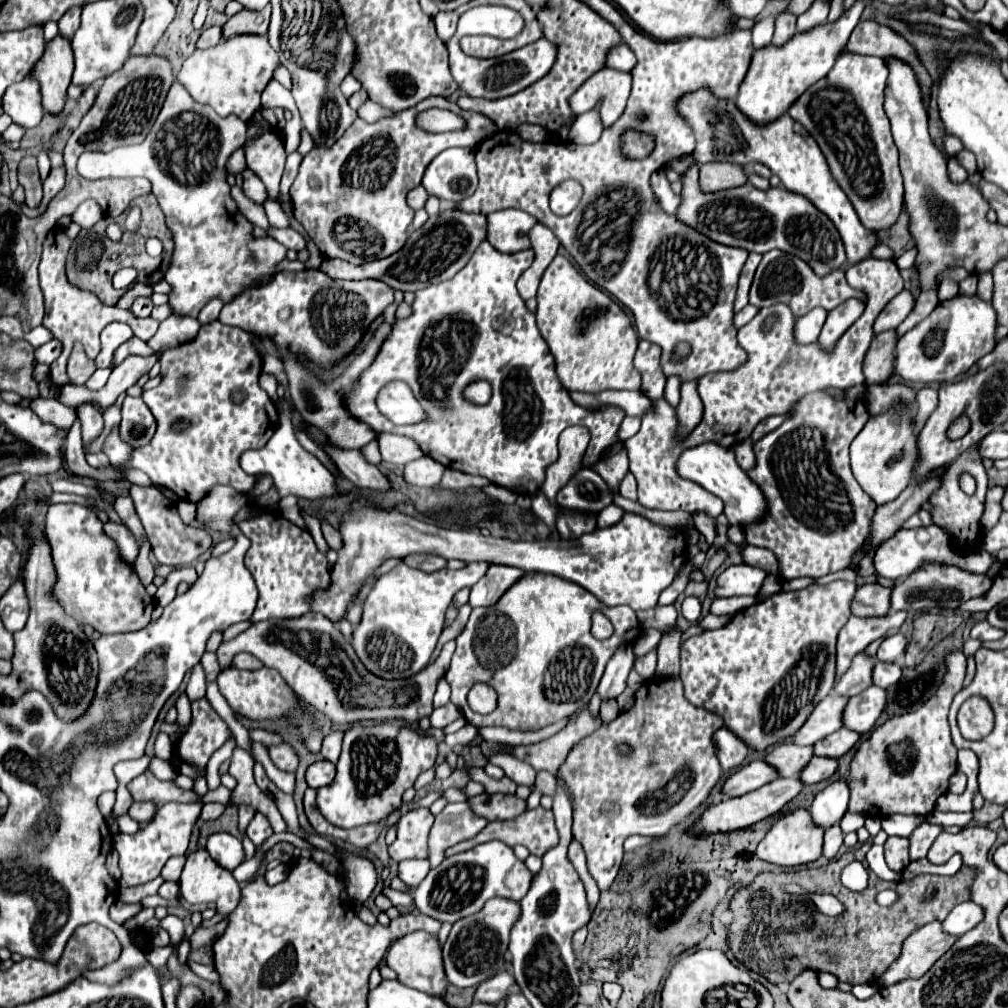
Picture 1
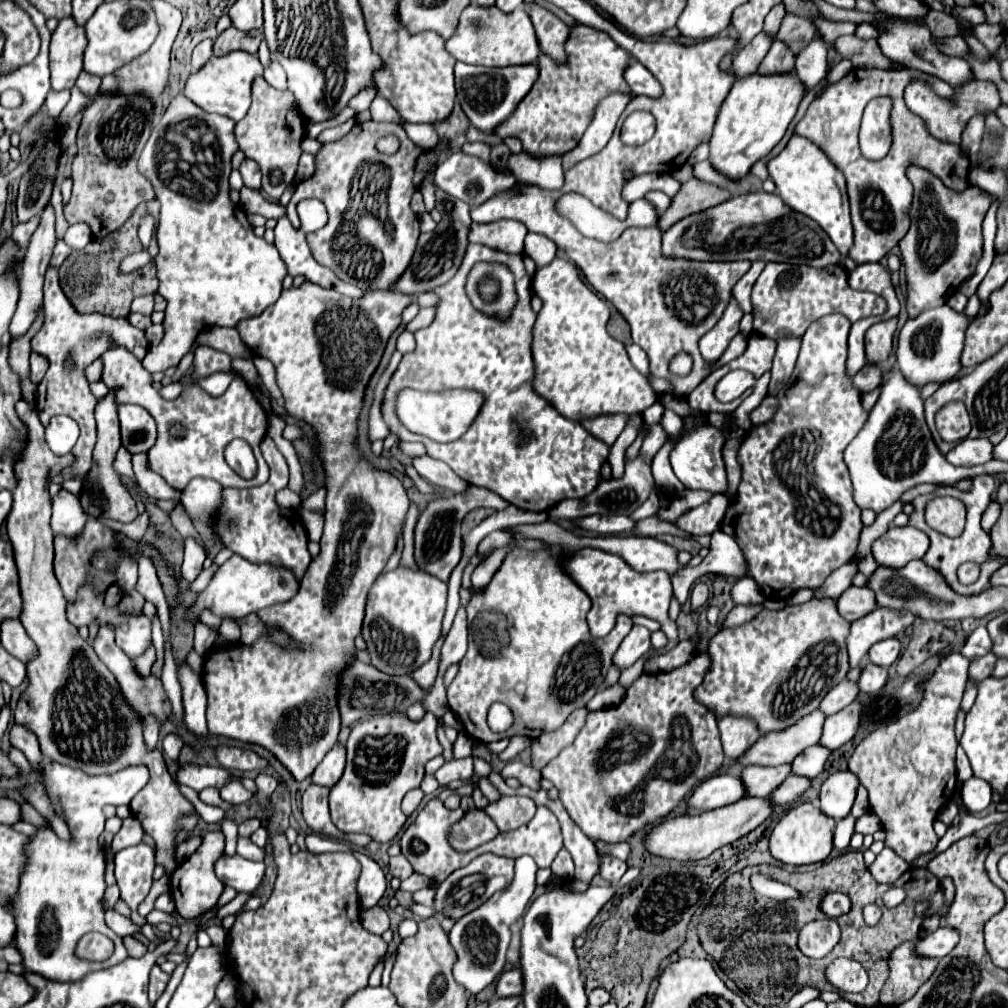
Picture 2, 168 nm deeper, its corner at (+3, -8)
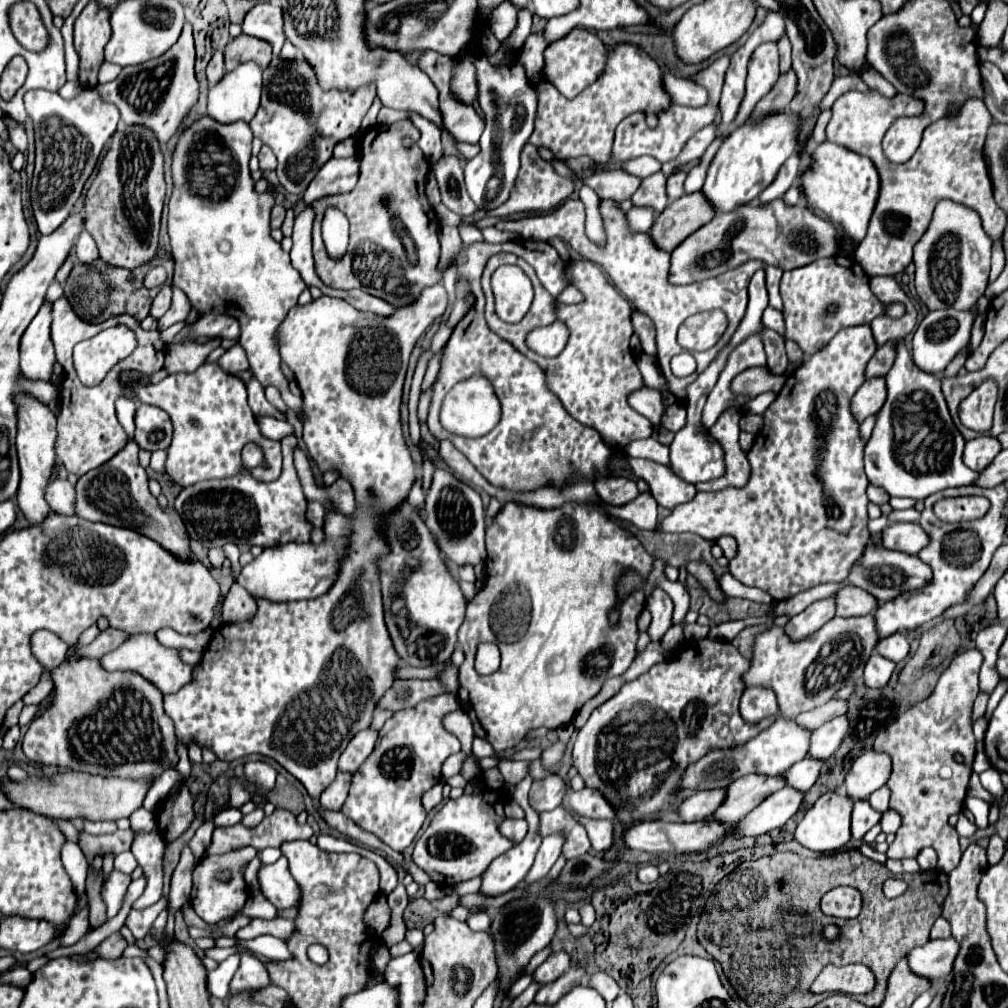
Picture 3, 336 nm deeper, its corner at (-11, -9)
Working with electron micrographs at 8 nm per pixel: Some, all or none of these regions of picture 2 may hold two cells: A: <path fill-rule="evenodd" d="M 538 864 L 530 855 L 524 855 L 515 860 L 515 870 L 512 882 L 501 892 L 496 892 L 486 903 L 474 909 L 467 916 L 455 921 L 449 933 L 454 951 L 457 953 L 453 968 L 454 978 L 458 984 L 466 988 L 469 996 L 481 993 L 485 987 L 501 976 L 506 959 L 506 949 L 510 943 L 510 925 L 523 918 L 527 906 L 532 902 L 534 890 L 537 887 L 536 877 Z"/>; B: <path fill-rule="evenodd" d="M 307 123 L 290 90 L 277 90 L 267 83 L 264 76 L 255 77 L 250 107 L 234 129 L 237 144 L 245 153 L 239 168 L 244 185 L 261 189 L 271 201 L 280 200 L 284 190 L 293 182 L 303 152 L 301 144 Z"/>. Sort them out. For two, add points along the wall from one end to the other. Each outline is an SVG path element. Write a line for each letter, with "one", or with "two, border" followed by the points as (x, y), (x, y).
A: one
B: two, border (245, 158), (252, 159), (259, 167), (261, 188)

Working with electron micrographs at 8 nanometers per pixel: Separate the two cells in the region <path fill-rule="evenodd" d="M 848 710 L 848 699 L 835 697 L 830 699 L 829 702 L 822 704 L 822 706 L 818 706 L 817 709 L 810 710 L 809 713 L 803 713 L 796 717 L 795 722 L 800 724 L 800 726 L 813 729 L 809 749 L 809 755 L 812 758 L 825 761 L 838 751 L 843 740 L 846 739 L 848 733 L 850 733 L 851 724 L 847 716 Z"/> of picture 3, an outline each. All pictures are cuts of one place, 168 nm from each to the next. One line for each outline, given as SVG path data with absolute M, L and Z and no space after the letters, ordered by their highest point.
M835 697L822 704L822 706L818 706L817 709L810 710L809 713L798 715L795 722L808 729L815 729L826 722L830 722L833 718L847 715L848 710L848 699Z
M842 715L813 729L809 755L821 761L831 758L838 751L843 740L847 738L850 727L850 719L847 715Z

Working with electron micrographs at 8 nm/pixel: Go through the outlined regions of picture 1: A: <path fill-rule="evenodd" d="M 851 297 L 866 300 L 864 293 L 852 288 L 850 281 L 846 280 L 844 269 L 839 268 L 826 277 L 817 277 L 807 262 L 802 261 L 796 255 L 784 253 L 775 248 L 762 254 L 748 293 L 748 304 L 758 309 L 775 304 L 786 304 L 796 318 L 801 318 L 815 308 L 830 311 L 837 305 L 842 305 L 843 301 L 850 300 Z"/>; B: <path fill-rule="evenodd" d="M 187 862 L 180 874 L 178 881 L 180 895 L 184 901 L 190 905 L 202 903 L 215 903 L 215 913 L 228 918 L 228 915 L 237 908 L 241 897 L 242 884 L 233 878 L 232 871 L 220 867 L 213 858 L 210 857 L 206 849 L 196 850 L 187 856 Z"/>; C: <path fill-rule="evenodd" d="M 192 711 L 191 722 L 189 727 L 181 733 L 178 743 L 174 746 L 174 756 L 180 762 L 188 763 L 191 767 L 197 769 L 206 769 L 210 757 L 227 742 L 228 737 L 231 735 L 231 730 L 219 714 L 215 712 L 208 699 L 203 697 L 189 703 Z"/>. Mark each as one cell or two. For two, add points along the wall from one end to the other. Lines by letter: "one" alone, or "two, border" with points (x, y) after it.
A: one
B: one
C: one

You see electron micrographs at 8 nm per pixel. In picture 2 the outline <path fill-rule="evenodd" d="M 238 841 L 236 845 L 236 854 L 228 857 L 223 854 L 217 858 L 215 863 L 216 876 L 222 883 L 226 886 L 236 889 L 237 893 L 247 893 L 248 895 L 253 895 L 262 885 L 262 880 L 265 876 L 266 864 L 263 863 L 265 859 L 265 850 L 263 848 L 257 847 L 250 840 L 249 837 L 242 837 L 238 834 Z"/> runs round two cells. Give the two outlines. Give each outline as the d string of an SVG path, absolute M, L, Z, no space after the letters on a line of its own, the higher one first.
M238 834L238 841L236 845L236 854L249 861L263 861L265 859L265 850L263 848L257 847L250 840L249 837L242 837Z
M223 854L217 858L215 863L215 872L216 876L222 883L225 883L226 886L236 889L237 893L247 893L248 895L253 895L262 885L262 880L264 879L266 871L266 864L263 861L249 861L240 857L240 855L234 854L233 856L228 857L226 854Z

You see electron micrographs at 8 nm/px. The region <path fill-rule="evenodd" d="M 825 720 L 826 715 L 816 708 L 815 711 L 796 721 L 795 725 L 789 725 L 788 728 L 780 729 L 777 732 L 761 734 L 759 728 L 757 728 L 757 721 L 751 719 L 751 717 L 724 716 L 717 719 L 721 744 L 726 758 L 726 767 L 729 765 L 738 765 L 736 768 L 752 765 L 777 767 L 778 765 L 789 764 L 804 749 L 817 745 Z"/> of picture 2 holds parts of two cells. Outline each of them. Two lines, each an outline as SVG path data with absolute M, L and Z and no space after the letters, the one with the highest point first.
M817 708L815 711L804 715L802 719L796 721L795 725L789 725L788 728L780 729L777 732L769 732L760 734L760 738L752 745L743 756L736 757L736 760L726 761L726 767L729 765L738 765L736 768L743 768L752 765L760 767L777 767L782 764L789 764L795 760L796 755L802 753L807 747L817 745L820 741L823 723L826 715L821 713Z
M724 716L717 719L726 761L736 760L760 738L757 721L751 717Z

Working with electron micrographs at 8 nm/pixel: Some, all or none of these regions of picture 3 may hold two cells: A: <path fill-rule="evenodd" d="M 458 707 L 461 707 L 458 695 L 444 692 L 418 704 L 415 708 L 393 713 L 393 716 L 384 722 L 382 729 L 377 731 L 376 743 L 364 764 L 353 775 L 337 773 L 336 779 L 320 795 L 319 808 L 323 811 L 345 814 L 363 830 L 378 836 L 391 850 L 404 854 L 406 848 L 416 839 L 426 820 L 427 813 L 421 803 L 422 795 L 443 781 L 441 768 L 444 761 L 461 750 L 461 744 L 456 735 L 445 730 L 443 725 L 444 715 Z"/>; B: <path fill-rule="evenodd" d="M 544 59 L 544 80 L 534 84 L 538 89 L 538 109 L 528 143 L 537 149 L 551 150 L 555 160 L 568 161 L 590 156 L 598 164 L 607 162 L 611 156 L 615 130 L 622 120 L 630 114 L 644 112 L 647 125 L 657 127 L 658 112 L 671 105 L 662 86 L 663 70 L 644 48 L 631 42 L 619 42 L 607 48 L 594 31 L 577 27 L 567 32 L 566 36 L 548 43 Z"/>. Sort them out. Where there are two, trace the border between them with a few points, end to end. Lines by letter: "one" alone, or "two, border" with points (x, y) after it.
A: two, border (352, 775), (347, 793), (341, 811)
B: two, border (608, 48), (604, 55), (601, 73), (571, 98), (567, 98), (549, 81), (544, 79)

